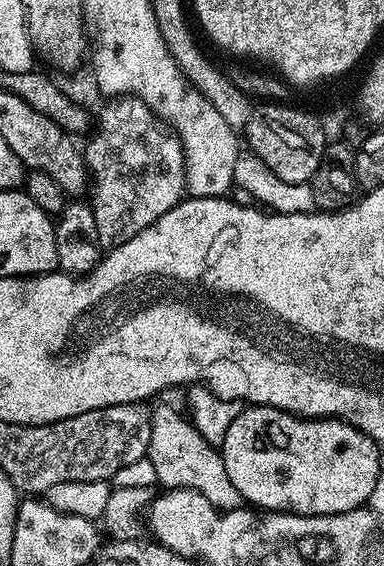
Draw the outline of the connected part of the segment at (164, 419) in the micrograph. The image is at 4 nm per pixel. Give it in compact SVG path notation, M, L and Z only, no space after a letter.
M173 407L152 408L149 420L151 421L151 441L149 454L139 461L131 461L131 465L123 465L119 473L115 473L111 483L114 488L132 489L140 487L156 488L157 479L162 483L162 488L186 487L195 493L201 493L215 505L219 511L236 511L242 506L243 500L239 489L231 485L231 477L227 477L227 465L223 465L223 457L216 446L206 442L198 431L194 430L192 422L184 414L181 415Z

